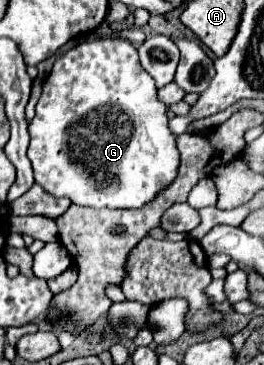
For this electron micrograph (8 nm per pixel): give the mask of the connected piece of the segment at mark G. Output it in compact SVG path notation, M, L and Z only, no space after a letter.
M107 38L79 44L55 62L43 82L43 94L29 124L31 142L27 156L33 166L35 184L79 206L141 208L165 190L179 170L179 150L167 122L167 106L157 98L157 86L139 64L137 48L129 40Z

